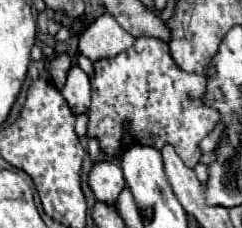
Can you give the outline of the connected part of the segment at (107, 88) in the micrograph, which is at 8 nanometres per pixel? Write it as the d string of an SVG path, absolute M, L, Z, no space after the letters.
M141 36L135 40L135 44L117 54L115 58L105 58L95 62L95 78L91 80L93 86L93 102L89 108L89 132L87 136L97 136L101 140L101 150L107 154L121 154L123 150L123 122L127 120L129 124L129 132L131 136L135 136L141 144L151 144L151 146L159 146L163 148L165 144L173 144L175 152L179 154L179 158L193 168L199 162L201 150L199 150L199 142L215 128L215 122L219 122L219 114L213 108L207 108L201 102L201 96L205 94L205 78L199 74L189 74L183 72L171 58L167 42L159 40L159 38L147 38Z

